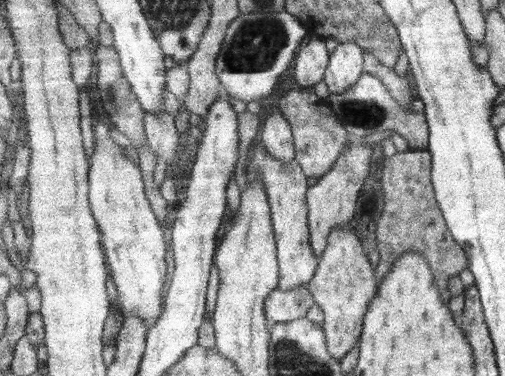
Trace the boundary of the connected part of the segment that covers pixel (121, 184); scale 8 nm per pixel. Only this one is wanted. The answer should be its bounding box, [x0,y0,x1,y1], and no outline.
[90,122,168,328]

